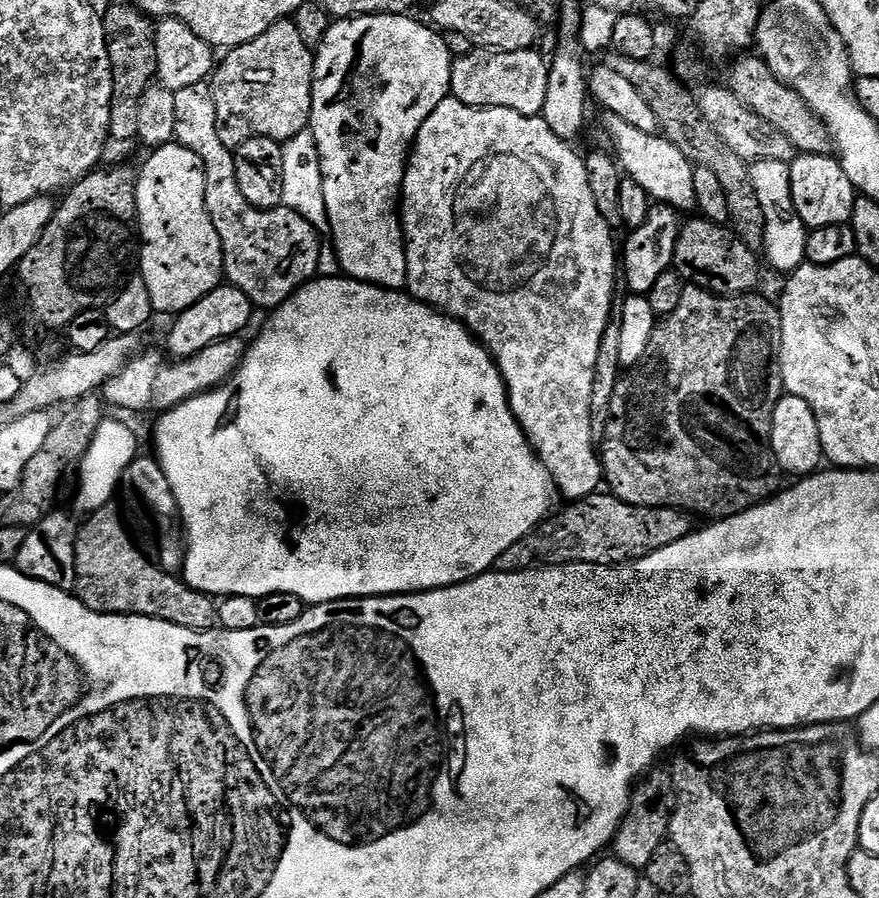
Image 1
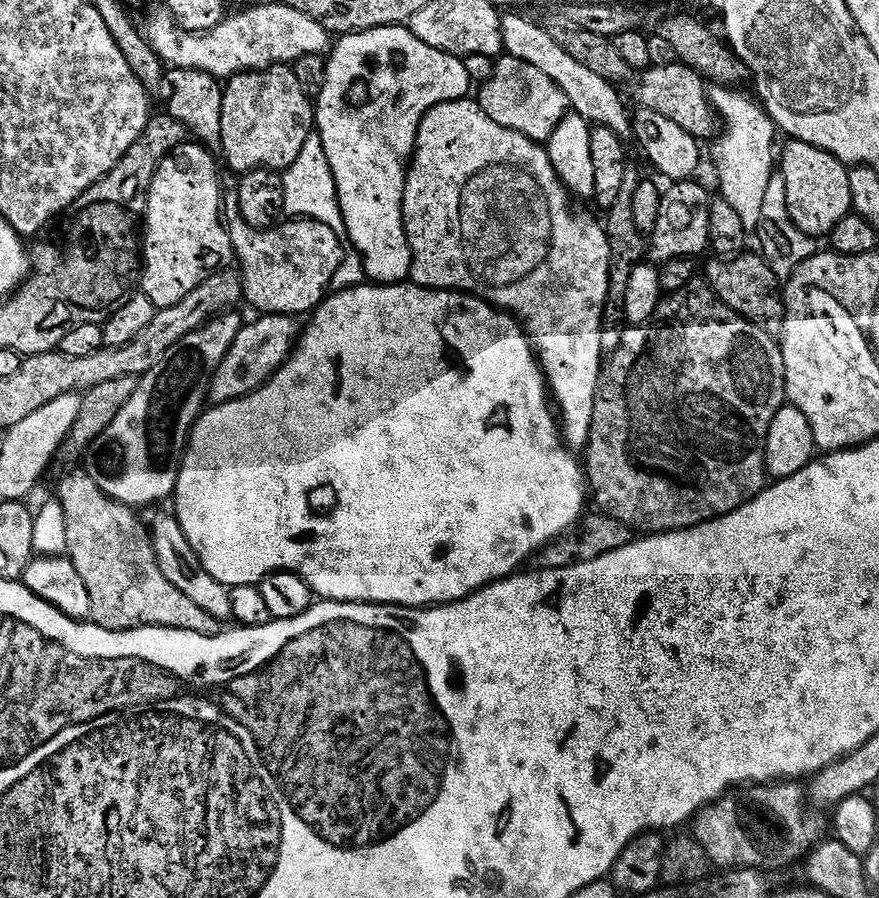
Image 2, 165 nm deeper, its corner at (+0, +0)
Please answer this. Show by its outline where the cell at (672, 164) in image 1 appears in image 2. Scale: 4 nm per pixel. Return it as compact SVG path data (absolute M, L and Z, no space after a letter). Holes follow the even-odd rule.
M508 14L503 17L504 52L514 58L522 58L522 62L530 62L530 66L538 66L538 70L542 70L542 74L546 74L546 78L550 78L550 82L554 82L558 90L566 94L569 109L586 118L589 124L611 128L621 138L631 137L634 132L634 120L630 115L630 108L628 112L619 90L616 89L619 87L613 81L594 74L594 70L582 66L582 62L576 61L571 54L566 54L566 50L562 50L562 46L551 31L548 33L542 25L535 24L524 16L527 15Z

